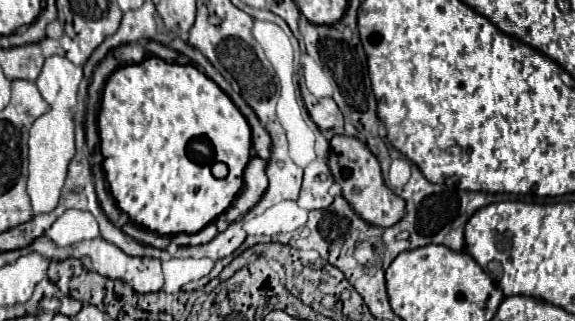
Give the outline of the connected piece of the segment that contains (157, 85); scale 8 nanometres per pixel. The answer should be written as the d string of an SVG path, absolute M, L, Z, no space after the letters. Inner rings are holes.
M150 56L146 58L144 62L140 62L138 66L124 66L122 70L116 70L108 80L106 80L106 86L104 86L104 92L102 92L102 110L100 110L100 116L98 116L98 132L100 132L100 148L102 148L103 169L106 172L106 180L108 180L108 186L110 186L110 192L118 204L118 208L122 212L126 212L132 222L148 228L150 232L156 232L160 236L172 236L172 234L196 234L200 232L204 226L208 226L210 222L214 222L230 204L232 200L236 198L236 194L240 192L242 188L242 176L244 176L244 168L250 160L250 148L252 148L252 142L250 142L250 126L246 122L246 118L240 114L240 110L232 104L232 100L222 92L218 90L218 86L214 86L214 82L210 82L210 78L206 78L206 74L202 74L198 68L194 66L180 66L180 64L168 64L156 56ZM216 162L224 162L230 170L228 178L226 180L216 180L210 172L212 164Z

